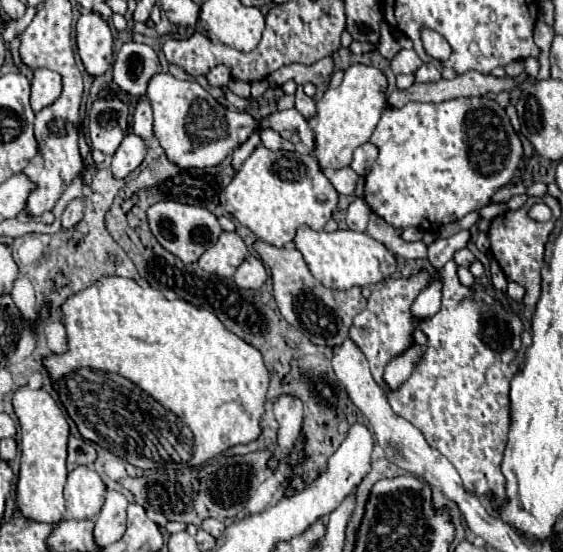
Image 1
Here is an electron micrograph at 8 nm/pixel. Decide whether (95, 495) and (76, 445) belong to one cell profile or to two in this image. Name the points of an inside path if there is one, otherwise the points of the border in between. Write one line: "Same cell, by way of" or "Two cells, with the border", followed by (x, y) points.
Two cells, with the border (68, 471), (72, 471), (73, 469), (75, 469), (75, 467), (79, 467), (79, 465), (94, 466)

